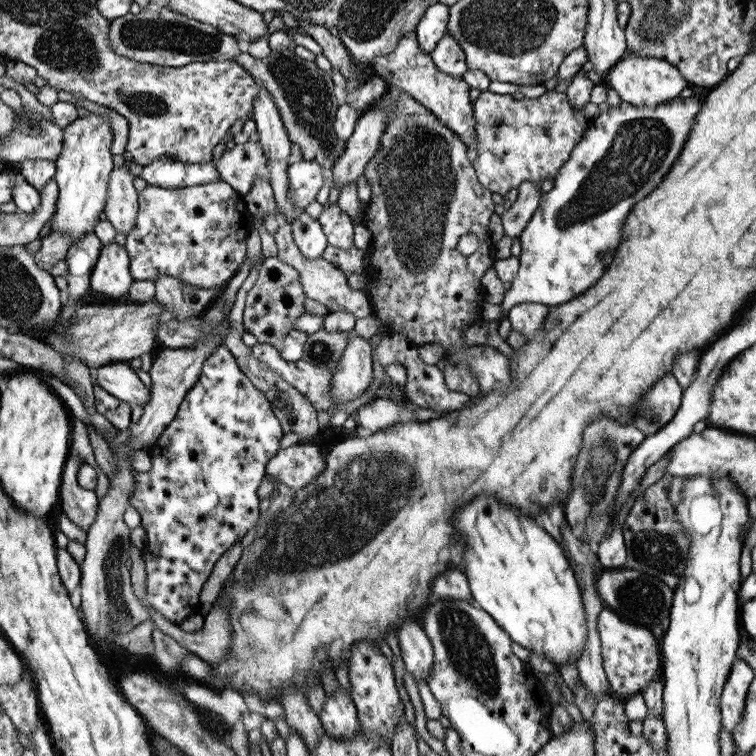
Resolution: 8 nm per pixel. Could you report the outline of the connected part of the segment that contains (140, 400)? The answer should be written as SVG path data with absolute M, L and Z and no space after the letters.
M116 361L100 366L93 372L96 382L106 392L131 406L145 406L151 391L138 378L129 361Z

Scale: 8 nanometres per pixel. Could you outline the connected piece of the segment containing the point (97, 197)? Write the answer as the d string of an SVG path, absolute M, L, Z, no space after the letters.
M89 113L76 119L63 129L64 140L62 152L56 159L57 172L54 180L58 183L59 194L56 212L50 220L50 233L64 231L72 237L72 244L95 231L100 221L100 212L105 211L109 196L109 177L113 173L112 161L112 128L108 125L108 117Z

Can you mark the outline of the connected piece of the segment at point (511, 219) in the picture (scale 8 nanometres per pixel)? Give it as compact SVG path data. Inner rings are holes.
M531 181L518 186L519 194L514 202L506 207L502 214L502 225L506 235L519 238L531 216L541 204L541 193L537 184Z

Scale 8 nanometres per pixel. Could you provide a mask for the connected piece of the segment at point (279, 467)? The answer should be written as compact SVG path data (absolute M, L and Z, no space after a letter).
M297 443L280 450L266 464L266 471L293 491L312 484L326 470L322 450L312 444Z

